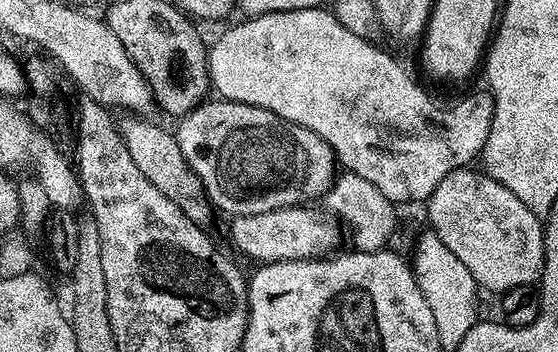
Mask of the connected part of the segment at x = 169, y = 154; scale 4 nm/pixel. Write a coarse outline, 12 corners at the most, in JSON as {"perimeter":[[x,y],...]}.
{"perimeter":[[141,114],[117,120],[140,173],[205,228],[212,214],[177,138]]}

